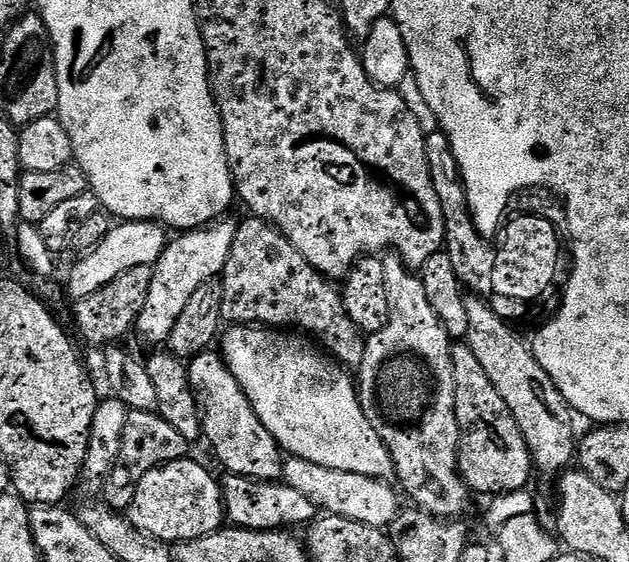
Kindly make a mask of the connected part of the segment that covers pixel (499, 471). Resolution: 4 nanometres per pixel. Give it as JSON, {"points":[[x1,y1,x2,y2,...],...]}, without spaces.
{"points":[[468,344,453,346,453,367,457,381,457,419,461,425,461,477,472,491,488,496,526,489,530,485,529,477,535,474,533,454,511,408,495,392,495,384,487,380,483,364]]}

